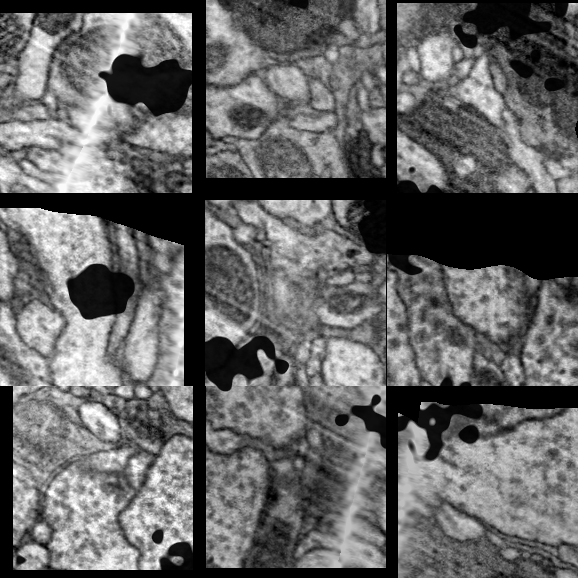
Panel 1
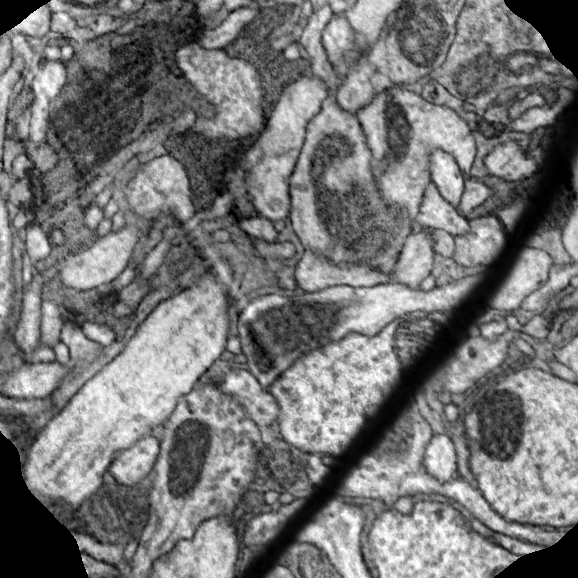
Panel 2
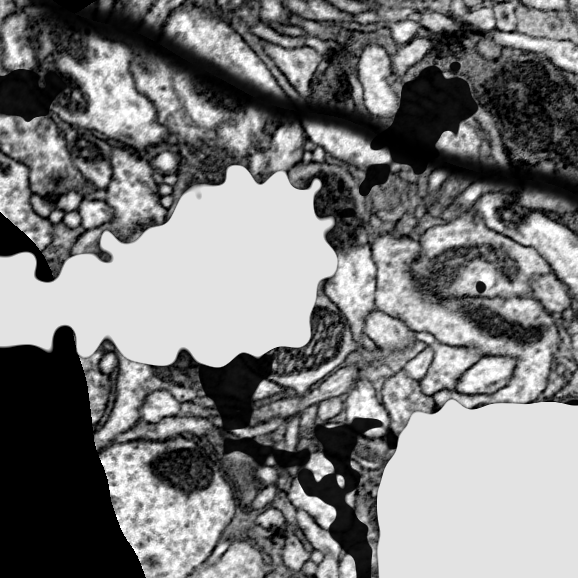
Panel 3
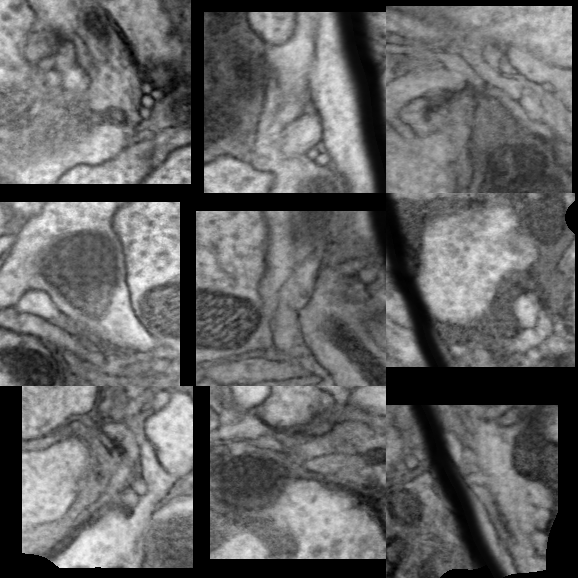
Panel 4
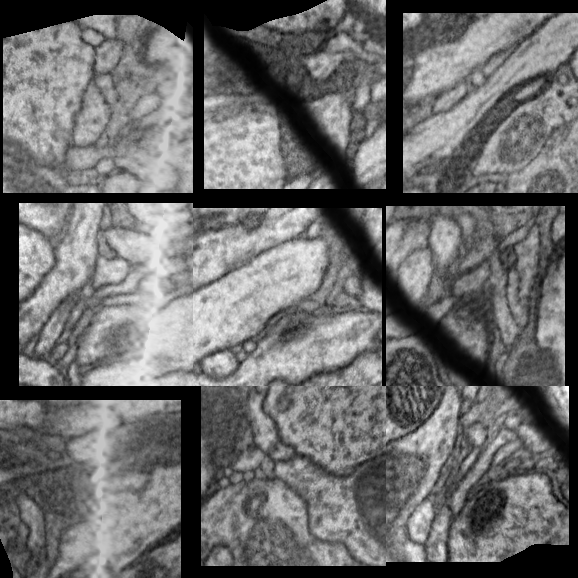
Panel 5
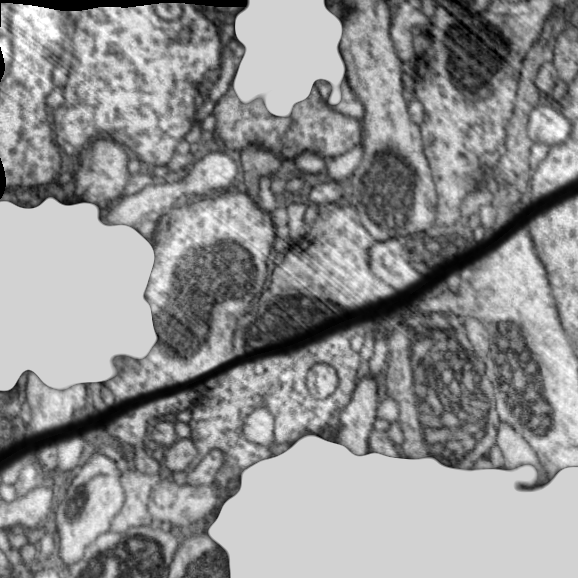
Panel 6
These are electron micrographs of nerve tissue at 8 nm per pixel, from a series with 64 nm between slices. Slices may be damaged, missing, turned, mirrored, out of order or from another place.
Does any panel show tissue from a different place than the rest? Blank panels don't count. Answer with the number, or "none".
6

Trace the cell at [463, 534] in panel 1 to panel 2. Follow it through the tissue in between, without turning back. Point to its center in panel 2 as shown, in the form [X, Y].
[27, 333]

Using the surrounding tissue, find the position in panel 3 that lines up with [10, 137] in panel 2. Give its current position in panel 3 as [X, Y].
[516, 10]

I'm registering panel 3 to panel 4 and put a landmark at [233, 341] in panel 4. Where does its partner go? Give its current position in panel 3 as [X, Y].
[330, 350]

